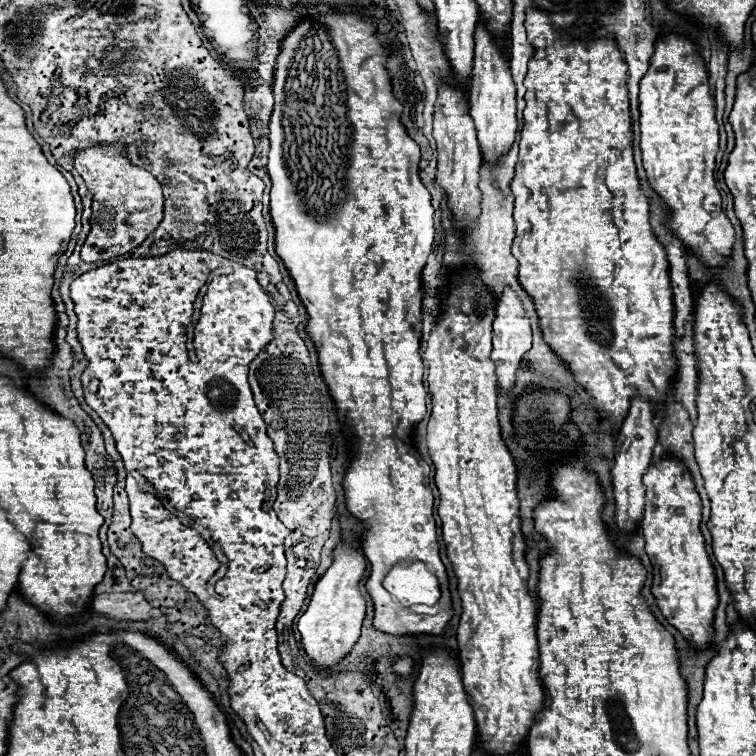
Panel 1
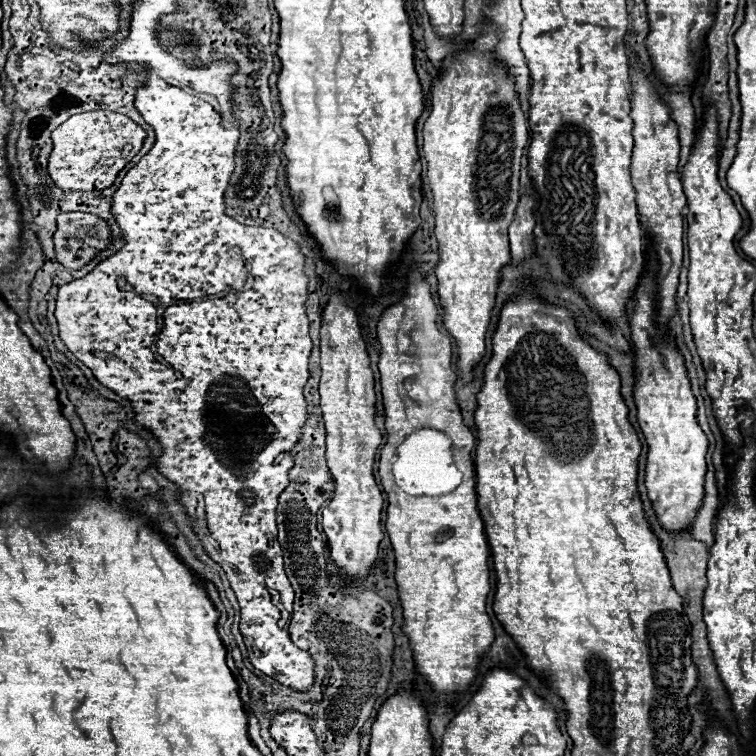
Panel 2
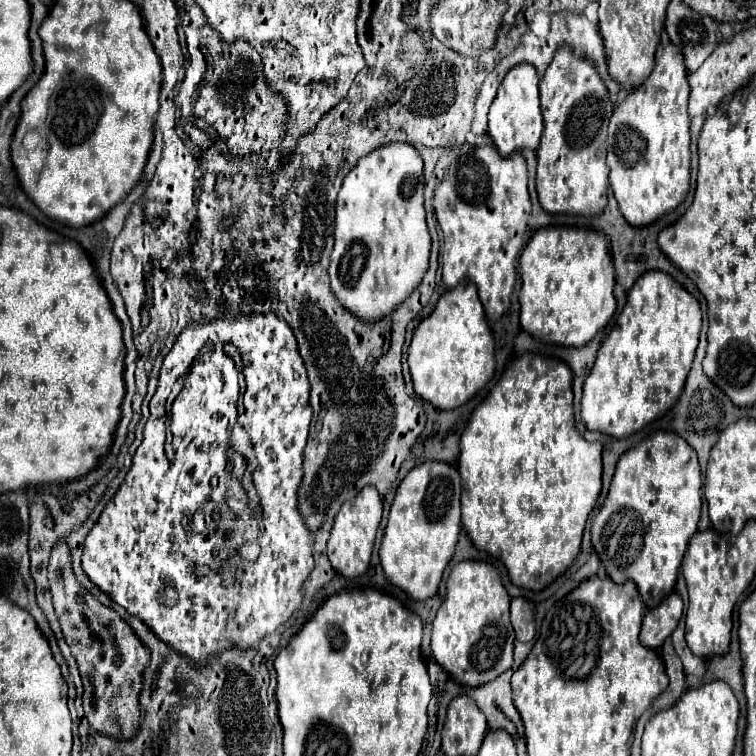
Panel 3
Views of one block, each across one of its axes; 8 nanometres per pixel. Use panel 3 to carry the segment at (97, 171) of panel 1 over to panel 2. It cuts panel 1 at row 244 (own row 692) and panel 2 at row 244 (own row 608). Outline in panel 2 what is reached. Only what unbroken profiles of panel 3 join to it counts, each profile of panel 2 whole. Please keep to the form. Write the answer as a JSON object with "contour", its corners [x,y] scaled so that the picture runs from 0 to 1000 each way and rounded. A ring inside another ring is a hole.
{"contour":[[[85,280],[77,286],[77,304],[70,312],[74,343],[90,357],[111,354],[132,331],[140,331],[146,320],[146,299],[138,288],[116,280]]]}

